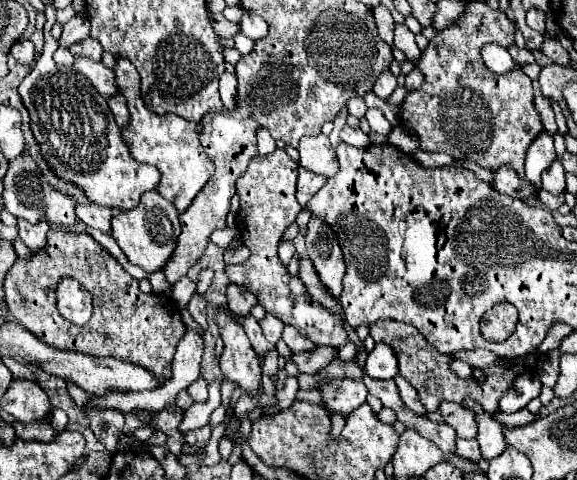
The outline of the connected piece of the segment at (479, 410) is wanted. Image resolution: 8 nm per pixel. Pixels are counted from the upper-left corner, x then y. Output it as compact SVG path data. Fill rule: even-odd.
M464 398L462 402L466 408L470 408L476 414L478 420L478 434L476 440L480 442L480 450L482 450L482 458L492 460L496 456L500 456L506 448L506 440L504 440L504 424L496 422L492 418L492 412L484 410L476 400L472 398Z

